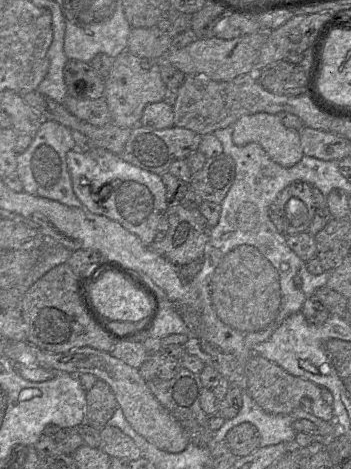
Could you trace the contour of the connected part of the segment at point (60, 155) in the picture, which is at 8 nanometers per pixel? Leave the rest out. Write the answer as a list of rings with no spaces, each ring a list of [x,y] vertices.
[[[43,120],[39,129],[32,135],[32,142],[21,154],[16,156],[16,174],[23,185],[23,192],[53,200],[69,207],[82,207],[72,189],[68,172],[66,154],[75,149],[70,129],[52,121]]]

